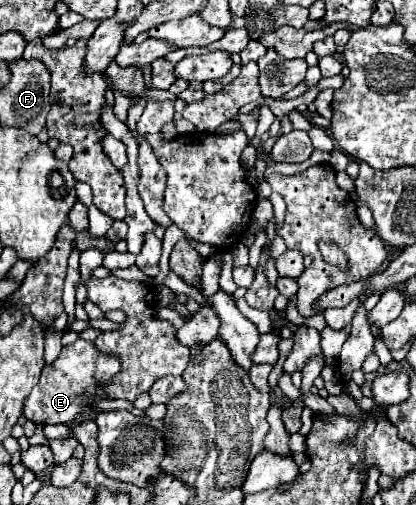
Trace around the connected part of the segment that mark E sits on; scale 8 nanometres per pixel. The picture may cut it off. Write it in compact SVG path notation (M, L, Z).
M77 339L75 343L63 347L55 363L43 367L39 383L33 387L31 395L25 401L23 415L37 423L73 423L77 417L87 415L87 411L97 401L101 401L101 397L97 397L99 389L111 383L113 375L119 371L121 371L119 357L97 351L93 341Z

